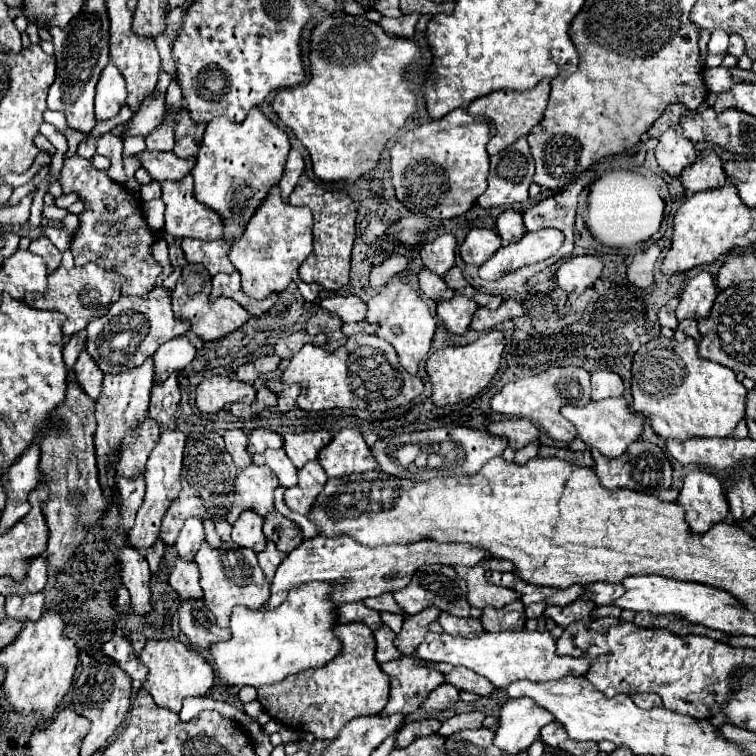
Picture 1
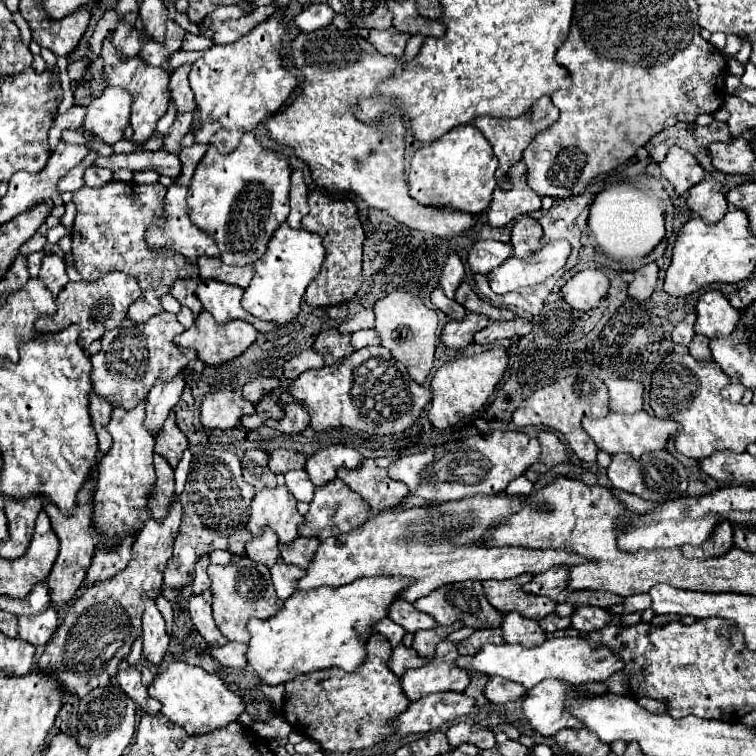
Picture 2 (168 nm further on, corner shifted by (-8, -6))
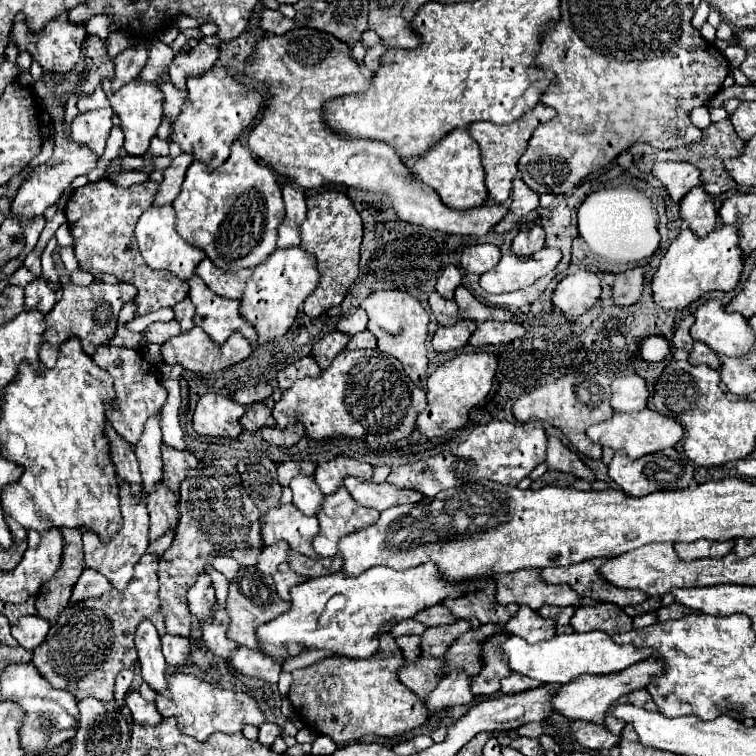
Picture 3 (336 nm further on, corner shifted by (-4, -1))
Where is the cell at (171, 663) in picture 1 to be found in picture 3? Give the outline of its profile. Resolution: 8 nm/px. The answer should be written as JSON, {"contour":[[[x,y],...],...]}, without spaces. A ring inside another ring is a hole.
{"contour":[[[172,674],[172,676],[168,676],[168,690],[172,692],[172,698],[156,696],[158,710],[166,718],[168,716],[178,718],[176,722],[178,722],[180,732],[186,734],[186,736],[192,736],[198,742],[206,742],[214,732],[234,734],[234,732],[242,732],[244,724],[260,726],[266,720],[252,696],[242,694],[242,692],[214,688],[212,684],[202,682],[200,678],[194,678],[190,674]]]}

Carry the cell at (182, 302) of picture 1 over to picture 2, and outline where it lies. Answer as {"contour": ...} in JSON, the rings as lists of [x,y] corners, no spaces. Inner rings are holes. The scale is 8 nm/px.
{"contour":[[[202,309],[194,325],[174,337],[174,343],[180,347],[194,347],[198,351],[198,359],[206,365],[220,365],[238,357],[256,341],[256,335],[258,331],[248,321],[228,321],[222,325]]]}

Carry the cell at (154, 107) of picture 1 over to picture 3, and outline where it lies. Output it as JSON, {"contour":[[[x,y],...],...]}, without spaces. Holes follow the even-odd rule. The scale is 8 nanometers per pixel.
{"contour":[[[180,34],[170,48],[176,52],[172,64],[170,64],[170,82],[180,88],[186,90],[186,80],[188,76],[200,76],[202,72],[206,72],[206,68],[212,68],[216,58],[218,58],[218,46],[210,46],[204,40],[198,42],[198,46],[192,52],[182,52],[182,46],[186,44],[186,36]]]}

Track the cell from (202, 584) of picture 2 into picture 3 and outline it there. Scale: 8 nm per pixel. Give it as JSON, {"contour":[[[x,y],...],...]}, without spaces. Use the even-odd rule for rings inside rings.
{"contour":[[[200,574],[198,582],[190,588],[188,592],[188,606],[190,612],[200,620],[200,622],[210,622],[214,620],[214,586],[208,574]]]}

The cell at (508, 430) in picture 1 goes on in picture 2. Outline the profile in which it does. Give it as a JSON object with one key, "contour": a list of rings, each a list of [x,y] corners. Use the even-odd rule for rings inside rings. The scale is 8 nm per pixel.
{"contour":[[[540,431],[540,433],[536,433],[536,439],[540,441],[542,453],[540,453],[540,461],[530,467],[532,471],[544,473],[544,471],[550,469],[552,465],[562,463],[562,461],[568,461],[564,445],[560,443],[560,439],[558,439],[552,431]]]}

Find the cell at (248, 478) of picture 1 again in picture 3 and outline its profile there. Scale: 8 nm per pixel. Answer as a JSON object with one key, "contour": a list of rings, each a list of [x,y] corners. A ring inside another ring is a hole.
{"contour":[[[282,504],[278,508],[272,508],[266,514],[266,522],[262,526],[266,546],[284,540],[290,544],[292,550],[310,558],[318,556],[312,550],[312,540],[316,534],[318,534],[318,518],[304,516],[294,504]]]}

